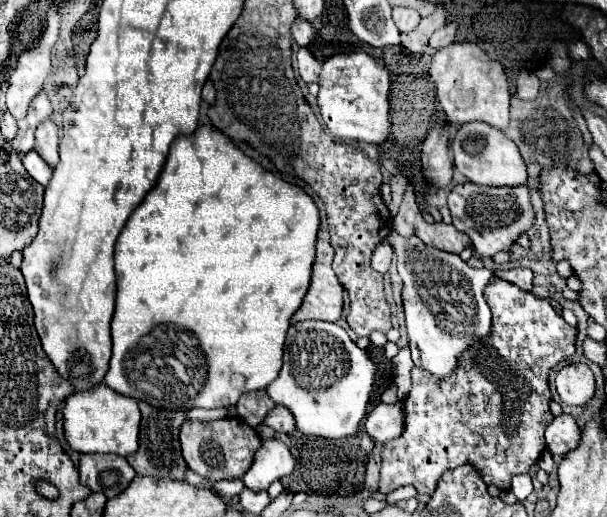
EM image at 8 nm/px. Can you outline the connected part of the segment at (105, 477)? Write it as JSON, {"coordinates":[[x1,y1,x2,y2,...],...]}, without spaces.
{"coordinates":[[82,454,80,458,80,482,92,492,104,492,108,498,118,496,134,476,134,468,122,456]]}

